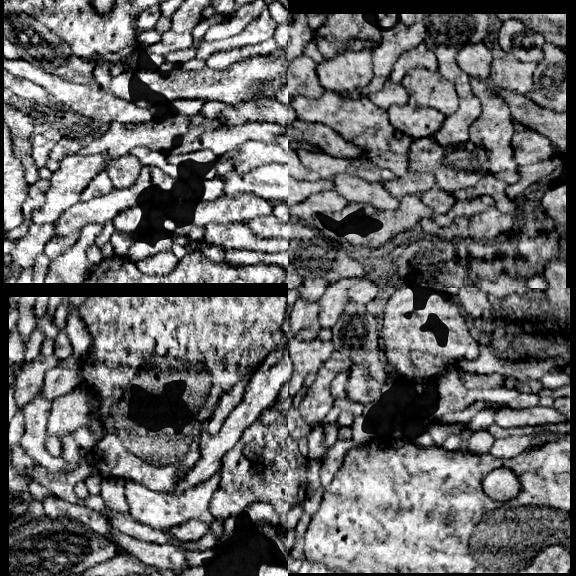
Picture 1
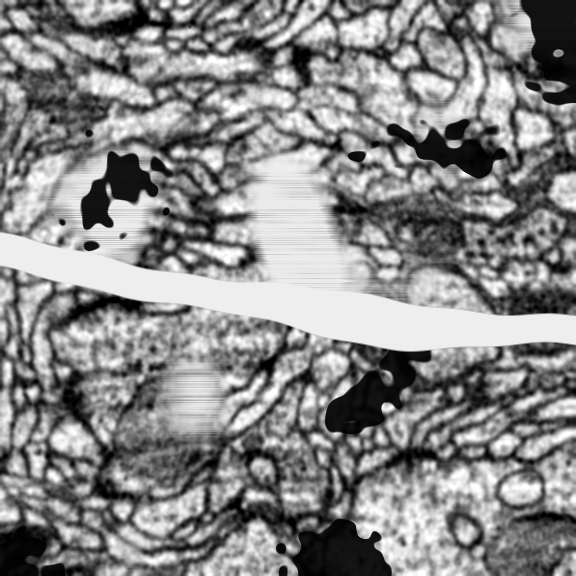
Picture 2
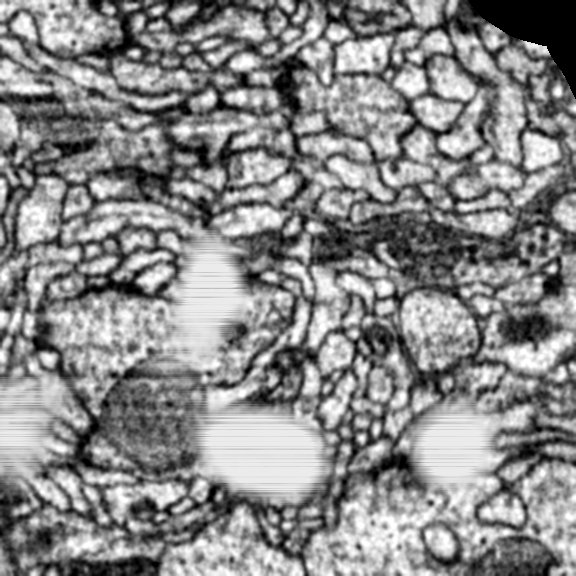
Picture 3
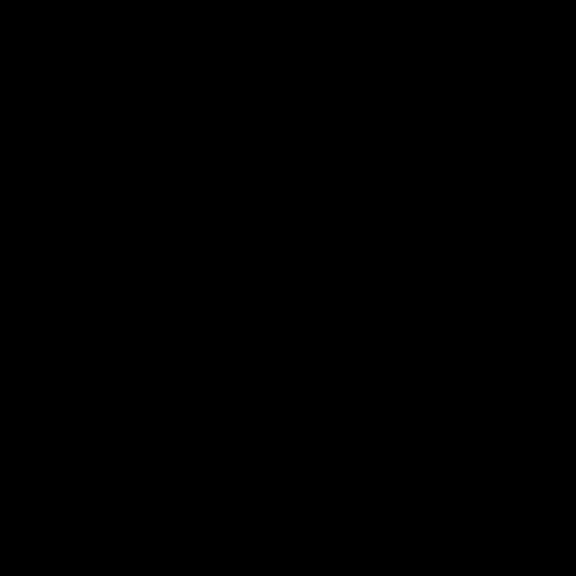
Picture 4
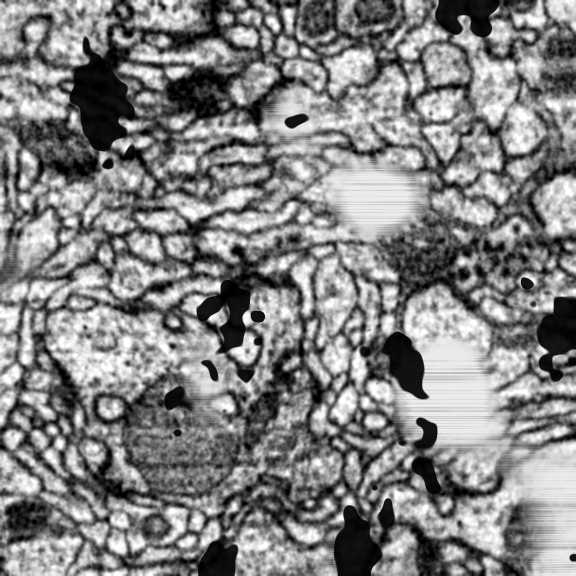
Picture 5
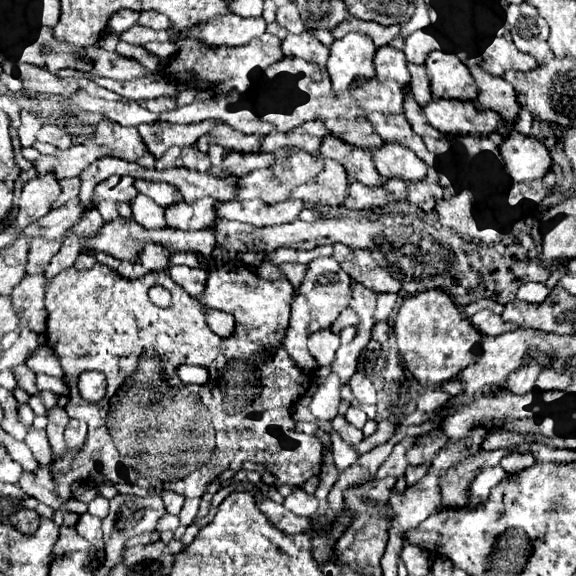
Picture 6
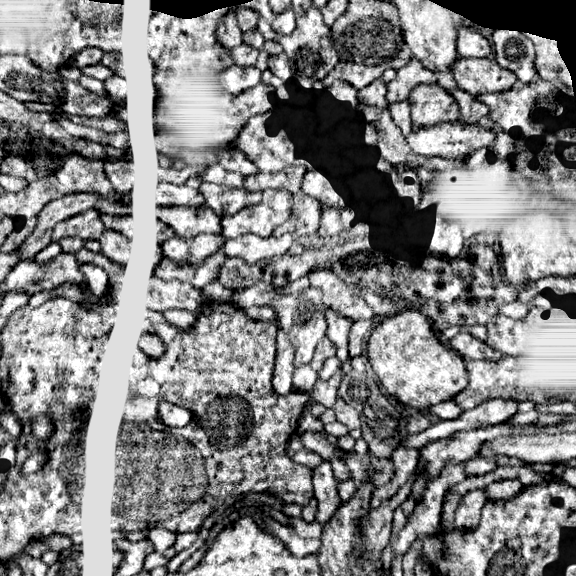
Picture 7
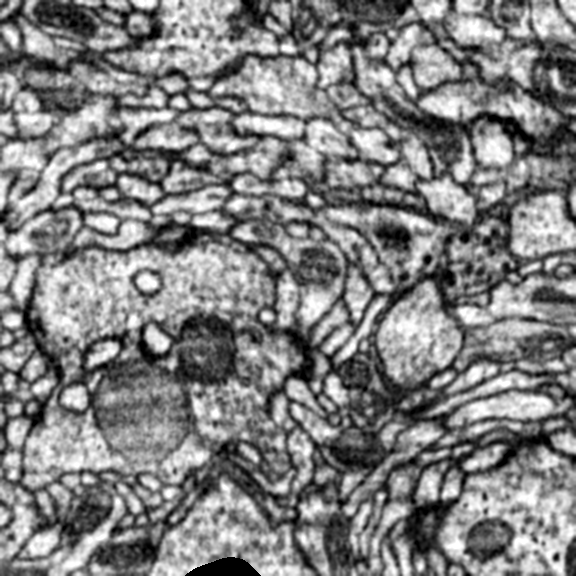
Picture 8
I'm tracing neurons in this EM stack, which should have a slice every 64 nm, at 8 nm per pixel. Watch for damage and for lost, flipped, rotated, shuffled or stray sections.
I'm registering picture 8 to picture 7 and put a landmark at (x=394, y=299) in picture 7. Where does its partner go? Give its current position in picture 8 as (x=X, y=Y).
(x=414, y=271)

